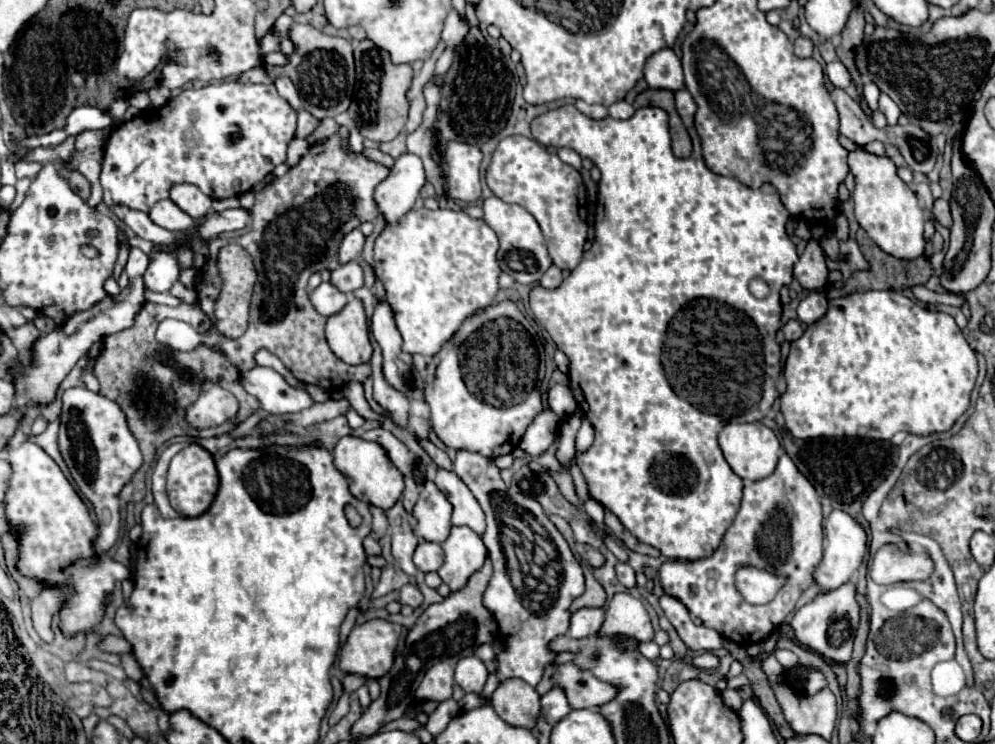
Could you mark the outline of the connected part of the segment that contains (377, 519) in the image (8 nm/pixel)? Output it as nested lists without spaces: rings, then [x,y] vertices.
[[[369,505],[369,511],[373,515],[373,523],[371,523],[371,537],[373,539],[381,539],[385,535],[385,527],[387,527],[387,517],[383,513],[383,509],[375,507],[375,505]]]

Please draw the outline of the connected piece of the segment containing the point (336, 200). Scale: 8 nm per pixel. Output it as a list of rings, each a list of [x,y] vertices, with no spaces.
[[[333,135],[323,143],[311,145],[307,155],[303,155],[301,161],[297,165],[293,165],[283,179],[267,185],[257,195],[257,201],[253,205],[253,229],[247,235],[241,235],[235,239],[215,239],[209,243],[209,251],[211,251],[211,255],[207,259],[209,269],[203,275],[207,285],[197,289],[199,307],[211,309],[211,301],[217,301],[217,293],[221,293],[221,275],[217,269],[217,255],[219,255],[219,249],[223,245],[235,241],[235,243],[241,243],[243,247],[247,247],[247,253],[251,253],[255,269],[259,273],[259,283],[257,283],[257,289],[255,289],[255,295],[251,301],[249,329],[239,339],[219,337],[221,345],[215,345],[229,357],[231,363],[235,363],[237,369],[241,369],[241,371],[251,369],[255,365],[253,353],[257,349],[265,347],[271,353],[275,353],[295,373],[295,377],[299,381],[311,383],[311,385],[321,385],[325,391],[335,391],[335,389],[347,385],[349,381],[361,381],[363,383],[371,375],[371,367],[367,363],[353,367],[353,365],[347,365],[333,355],[327,341],[323,341],[327,319],[313,309],[305,287],[307,287],[307,279],[313,273],[321,273],[323,269],[339,267],[337,249],[349,231],[353,231],[355,227],[359,227],[365,221],[377,219],[377,207],[373,203],[373,189],[387,175],[389,175],[389,169],[381,163],[375,163],[375,161],[365,159],[365,157],[353,157],[351,159],[351,155],[341,151],[339,135]]]

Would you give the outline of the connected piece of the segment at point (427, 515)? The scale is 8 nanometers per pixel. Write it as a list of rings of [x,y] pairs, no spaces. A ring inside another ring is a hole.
[[[427,481],[419,493],[417,505],[413,509],[413,517],[417,521],[415,535],[433,541],[443,543],[445,537],[449,537],[451,531],[451,503],[447,497],[435,487],[433,481]]]

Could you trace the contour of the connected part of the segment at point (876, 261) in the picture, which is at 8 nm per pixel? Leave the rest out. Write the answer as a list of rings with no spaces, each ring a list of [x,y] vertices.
[[[859,229],[857,231],[857,243],[861,247],[861,253],[865,255],[867,263],[871,265],[869,271],[859,271],[859,273],[853,273],[853,277],[847,281],[847,289],[849,291],[863,291],[865,289],[905,289],[905,287],[915,287],[915,285],[925,285],[929,281],[929,277],[933,275],[933,267],[929,263],[927,257],[917,257],[913,261],[905,261],[905,259],[893,259],[891,255],[887,255],[883,249],[879,249],[871,237]]]

